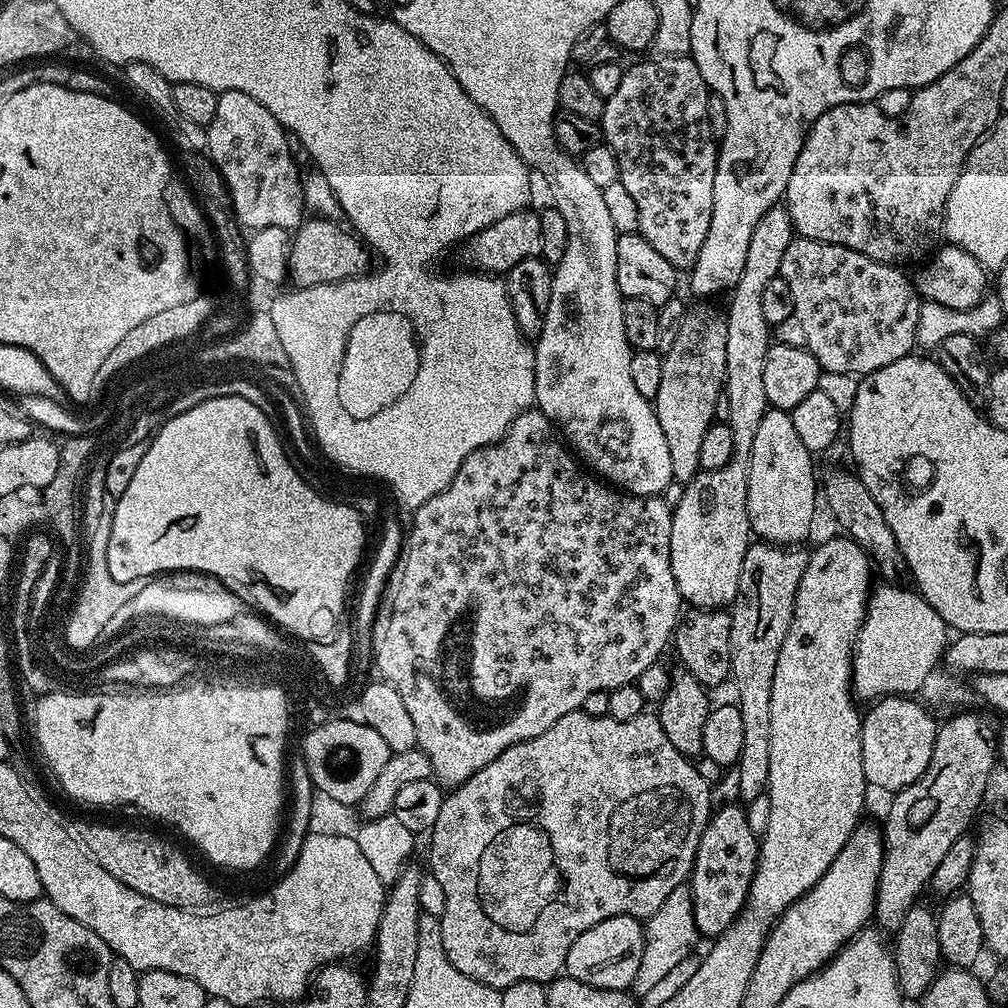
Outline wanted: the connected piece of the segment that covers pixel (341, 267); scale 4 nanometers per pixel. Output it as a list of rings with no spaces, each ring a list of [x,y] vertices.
[[[305,219],[292,236],[292,249],[288,259],[288,274],[296,288],[313,288],[323,284],[337,284],[353,280],[369,271],[370,249],[355,232],[335,220]]]

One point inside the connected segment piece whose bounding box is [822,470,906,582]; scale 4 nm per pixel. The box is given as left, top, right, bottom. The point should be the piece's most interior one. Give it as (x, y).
(853, 507)

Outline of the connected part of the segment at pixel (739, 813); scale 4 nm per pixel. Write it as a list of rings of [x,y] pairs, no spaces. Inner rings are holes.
[[[733,802],[717,807],[709,815],[698,842],[696,857],[690,873],[690,887],[694,902],[694,922],[701,937],[715,938],[722,935],[748,903],[750,882],[756,873],[760,857],[758,832],[752,829],[748,816]]]

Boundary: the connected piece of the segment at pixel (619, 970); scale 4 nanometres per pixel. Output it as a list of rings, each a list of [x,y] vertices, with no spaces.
[[[615,916],[590,926],[586,934],[581,934],[578,942],[570,946],[570,954],[564,967],[567,975],[599,988],[627,989],[638,974],[644,949],[644,924],[635,916]]]

